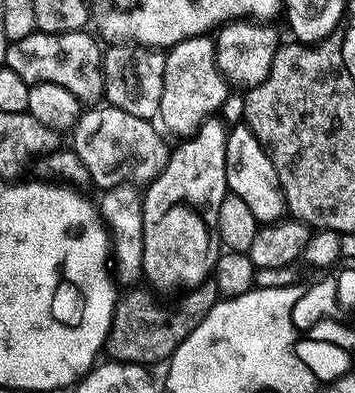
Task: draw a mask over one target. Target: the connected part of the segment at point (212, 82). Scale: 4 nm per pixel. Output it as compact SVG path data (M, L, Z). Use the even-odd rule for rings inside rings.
M209 35L192 37L170 45L164 54L163 95L159 99L157 117L166 134L174 133L177 139L192 137L204 121L210 120L220 110L231 93L225 77L217 69L214 44L214 38Z

